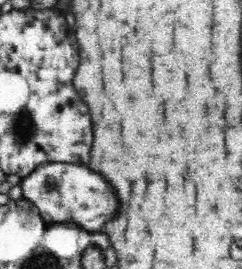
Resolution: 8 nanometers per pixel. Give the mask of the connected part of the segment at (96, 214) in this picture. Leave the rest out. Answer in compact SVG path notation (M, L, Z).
M45 163L20 181L23 198L33 203L47 222L72 222L87 232L104 232L105 225L118 215L114 189L89 166L73 163Z

